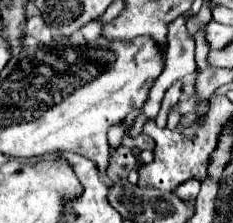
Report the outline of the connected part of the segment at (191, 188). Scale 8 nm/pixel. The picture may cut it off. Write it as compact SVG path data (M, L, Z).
M191 180L191 182L185 182L185 184L181 184L175 192L177 192L177 196L181 196L181 200L185 200L187 204L195 204L195 198L197 198L197 194L199 194L199 182L197 180Z

